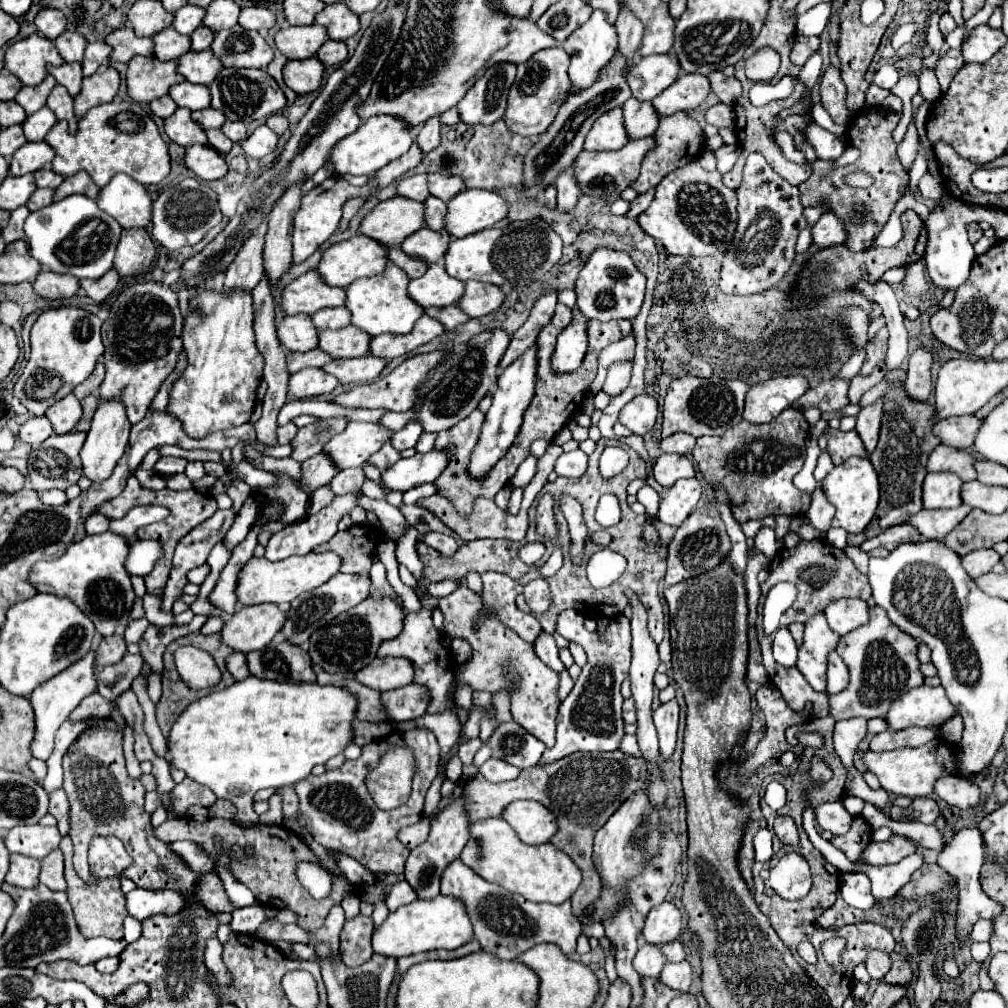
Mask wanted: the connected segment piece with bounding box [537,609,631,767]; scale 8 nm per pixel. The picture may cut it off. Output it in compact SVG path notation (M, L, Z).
M565 609L557 617L557 629L559 635L563 635L569 641L579 643L587 651L587 665L583 667L579 679L575 681L573 691L563 699L557 715L557 743L555 747L547 749L537 767L545 767L553 761L559 761L575 751L615 751L621 745L621 739L625 735L625 721L621 713L623 697L619 693L619 687L625 677L629 677L629 665L631 665L631 633L629 633L629 621L623 615L617 615L611 619L605 641L599 641L597 633L589 633L583 625L583 615L575 609Z

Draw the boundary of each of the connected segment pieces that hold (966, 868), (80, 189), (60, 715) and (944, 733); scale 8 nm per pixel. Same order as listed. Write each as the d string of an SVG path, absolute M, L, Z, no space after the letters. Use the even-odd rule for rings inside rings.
M959 829L953 833L951 841L945 845L943 853L939 853L937 865L941 865L947 873L951 873L957 879L957 889L959 889L959 905L957 905L957 919L955 919L955 927L957 927L957 945L965 947L969 941L969 933L973 929L973 925L979 919L991 919L997 913L1001 913L1001 905L997 905L993 899L989 899L979 885L979 871L983 865L983 839L981 833L977 829Z
M81 171L81 173L75 173L71 177L65 177L65 181L55 189L53 201L61 201L61 199L65 199L65 197L69 197L73 193L83 193L87 197L97 199L99 197L99 191L101 189L93 183L93 179L85 171Z
M91 649L81 661L75 661L69 665L69 669L61 671L57 677L41 683L33 693L31 693L31 705L35 711L35 725L37 725L37 735L31 745L31 753L37 759L49 759L53 753L53 727L61 727L61 723L69 717L69 713L81 703L83 697L91 695L97 689L95 683L95 649Z
M957 713L951 721L947 721L941 729L941 737L949 743L959 743L961 741L961 733L963 733L963 721L961 721L961 715Z

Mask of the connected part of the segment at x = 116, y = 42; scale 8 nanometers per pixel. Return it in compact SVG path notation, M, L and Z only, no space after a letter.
M129 25L109 33L109 37L105 37L105 43L113 47L111 61L127 63L135 55L145 55L145 57L153 55L153 39L137 37Z

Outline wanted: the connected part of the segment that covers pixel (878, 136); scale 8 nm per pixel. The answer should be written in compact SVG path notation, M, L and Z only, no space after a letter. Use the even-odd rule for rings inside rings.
M865 107L863 111L865 113L859 113L851 119L847 129L847 143L861 149L861 157L853 165L847 165L835 171L831 171L831 163L817 161L813 165L815 167L813 177L799 185L801 203L805 208L816 207L821 205L821 201L827 201L833 213L849 211L845 221L849 225L849 241L845 245L851 251L865 251L873 247L877 235L885 227L891 211L895 209L897 201L905 195L905 187L909 185L909 175L897 159L897 153L895 153L897 145L893 141L893 131L901 119L901 113L893 113L883 107ZM851 171L867 173L873 179L873 183L869 187L853 187L845 183L845 175Z

